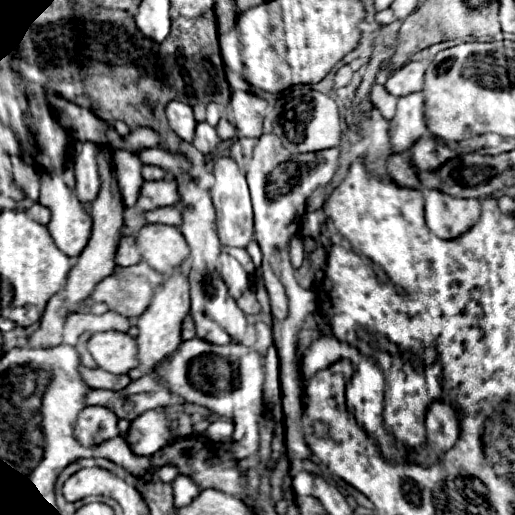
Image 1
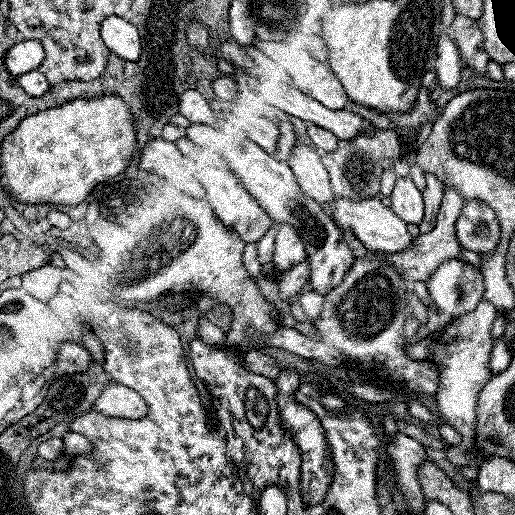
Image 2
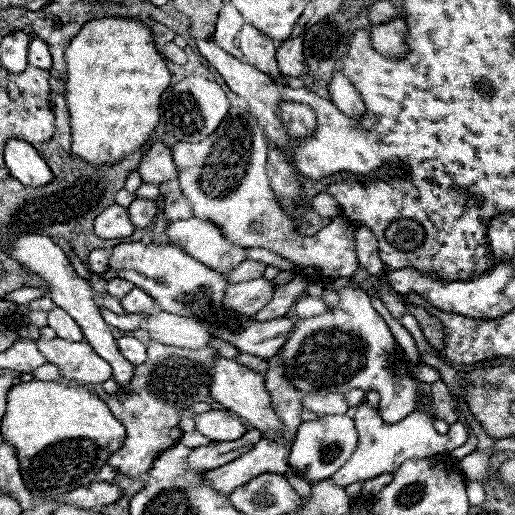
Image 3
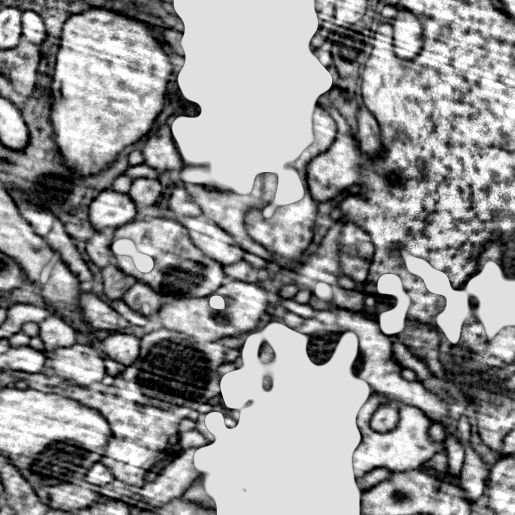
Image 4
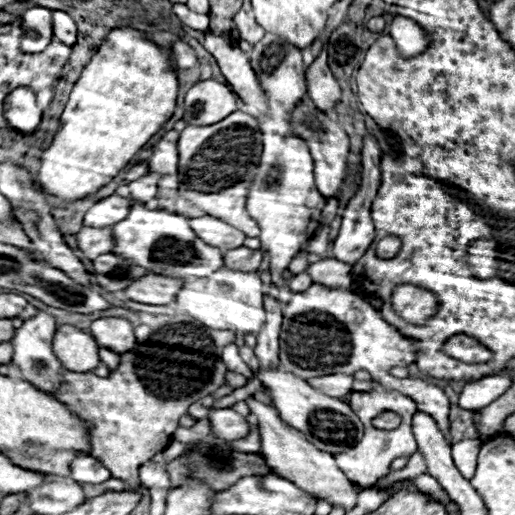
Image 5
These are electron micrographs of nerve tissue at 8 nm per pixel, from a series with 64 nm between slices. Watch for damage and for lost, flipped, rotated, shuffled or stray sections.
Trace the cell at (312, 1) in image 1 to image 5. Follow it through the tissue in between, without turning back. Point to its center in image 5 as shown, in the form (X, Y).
(128, 93)

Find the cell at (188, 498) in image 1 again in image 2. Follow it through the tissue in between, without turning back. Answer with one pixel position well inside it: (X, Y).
(499, 358)

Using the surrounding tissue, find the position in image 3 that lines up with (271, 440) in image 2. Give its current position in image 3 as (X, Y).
(445, 244)

